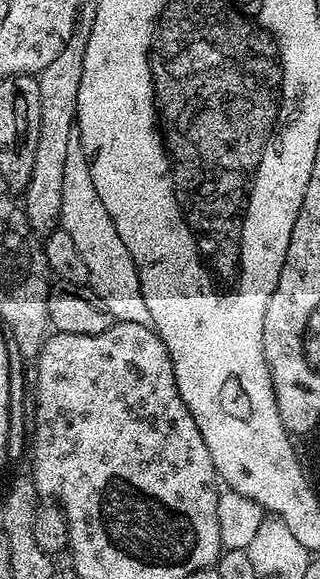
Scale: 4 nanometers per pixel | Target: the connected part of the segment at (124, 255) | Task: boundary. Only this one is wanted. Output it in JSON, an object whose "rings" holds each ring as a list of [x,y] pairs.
{"rings":[[[76,134],[70,138],[70,146],[66,146],[60,194],[62,206],[58,224],[66,230],[66,234],[70,234],[78,254],[82,254],[91,290],[102,298],[103,305],[110,310],[113,321],[151,325],[150,310],[146,310],[146,298],[142,298],[142,286],[138,270],[134,266],[134,258],[130,250],[126,250],[126,242],[118,238],[118,230],[110,214],[106,214],[106,206],[102,206],[98,190],[94,190],[90,160],[84,155],[84,147],[80,145],[80,137]]]}

